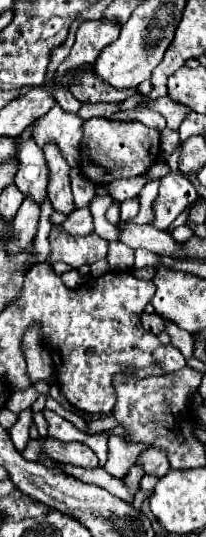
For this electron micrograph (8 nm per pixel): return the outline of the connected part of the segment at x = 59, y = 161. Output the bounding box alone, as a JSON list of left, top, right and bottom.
[43,142,75,214]

